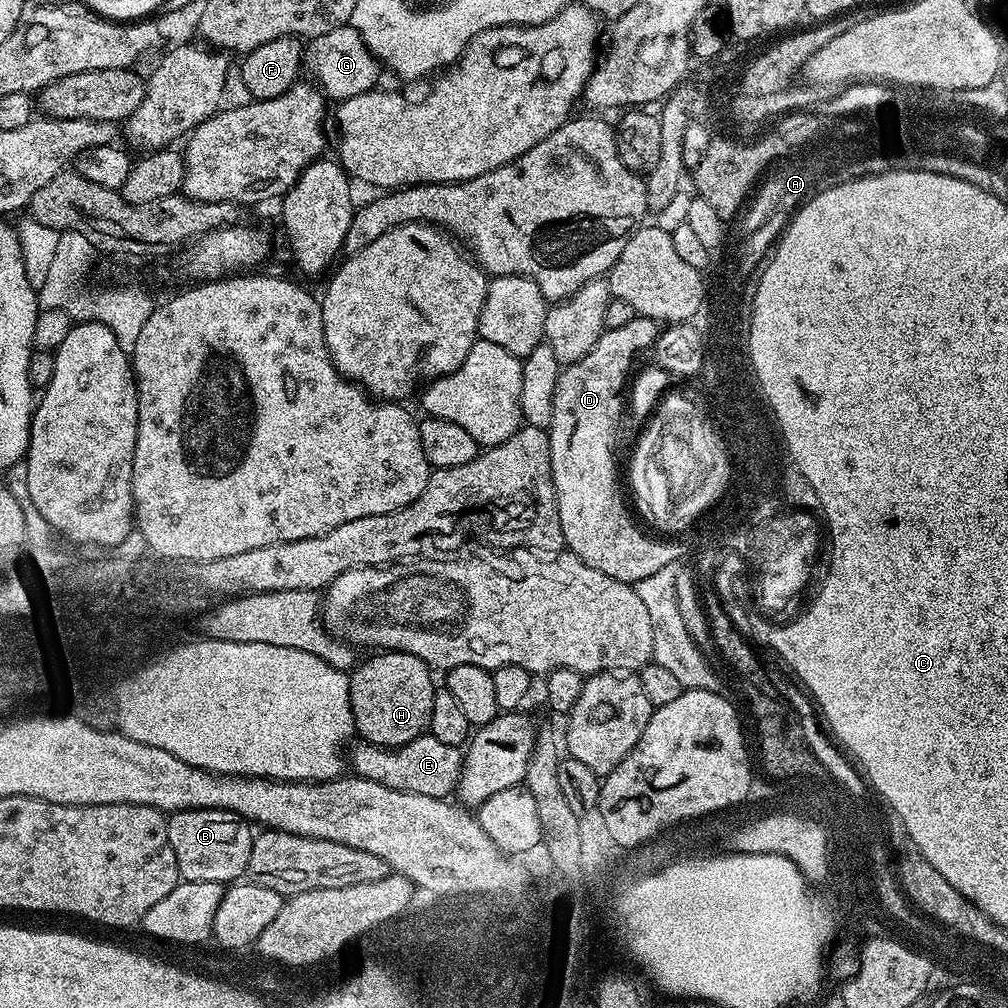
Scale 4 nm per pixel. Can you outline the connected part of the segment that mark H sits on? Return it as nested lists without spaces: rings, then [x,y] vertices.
[[[384,650],[369,656],[369,660],[361,659],[348,676],[350,706],[359,739],[380,748],[397,748],[425,735],[432,722],[437,689],[432,684],[433,669],[409,652]]]

